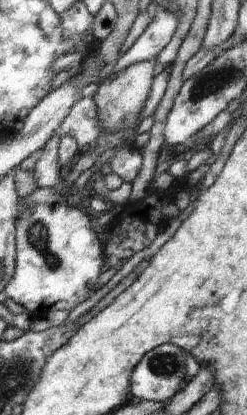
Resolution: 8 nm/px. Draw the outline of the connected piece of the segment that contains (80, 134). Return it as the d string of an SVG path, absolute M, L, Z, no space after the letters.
M92 97L79 99L53 134L59 140L61 136L73 136L81 149L93 144L100 135L99 114Z

